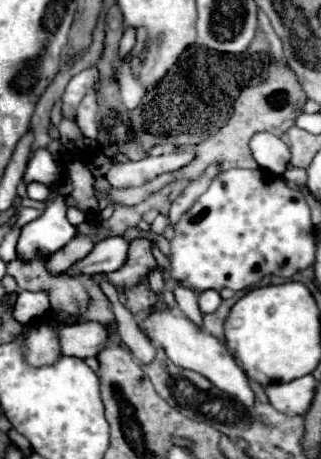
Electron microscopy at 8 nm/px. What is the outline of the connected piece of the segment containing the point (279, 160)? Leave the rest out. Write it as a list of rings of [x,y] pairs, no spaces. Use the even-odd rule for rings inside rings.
[[[259,131],[251,137],[249,147],[261,169],[271,171],[275,175],[281,175],[287,169],[291,153],[289,147],[281,141],[281,137],[267,131]]]

